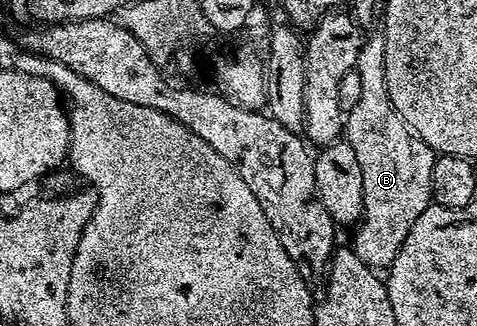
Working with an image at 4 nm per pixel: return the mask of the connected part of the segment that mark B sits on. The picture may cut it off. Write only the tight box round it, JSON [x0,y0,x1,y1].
[346,36,438,271]

